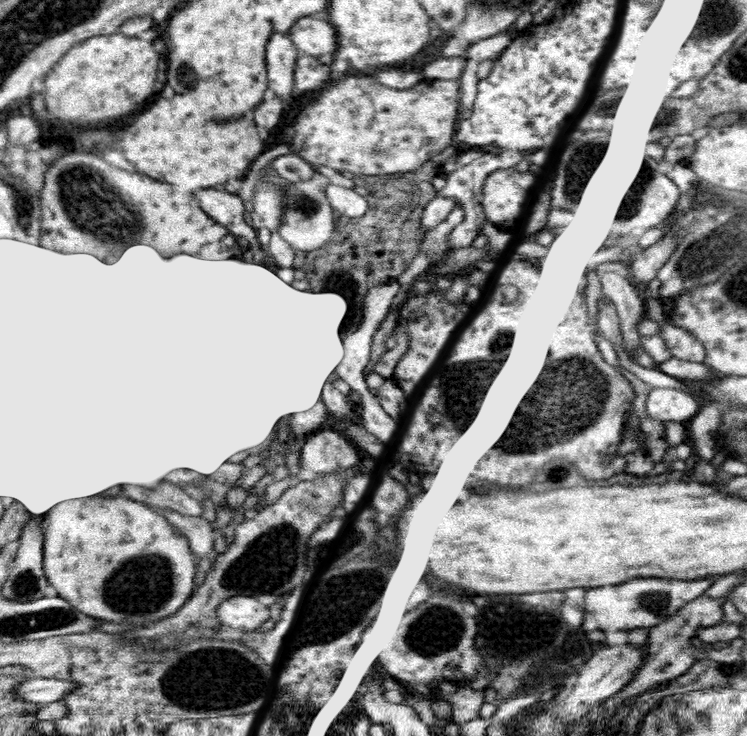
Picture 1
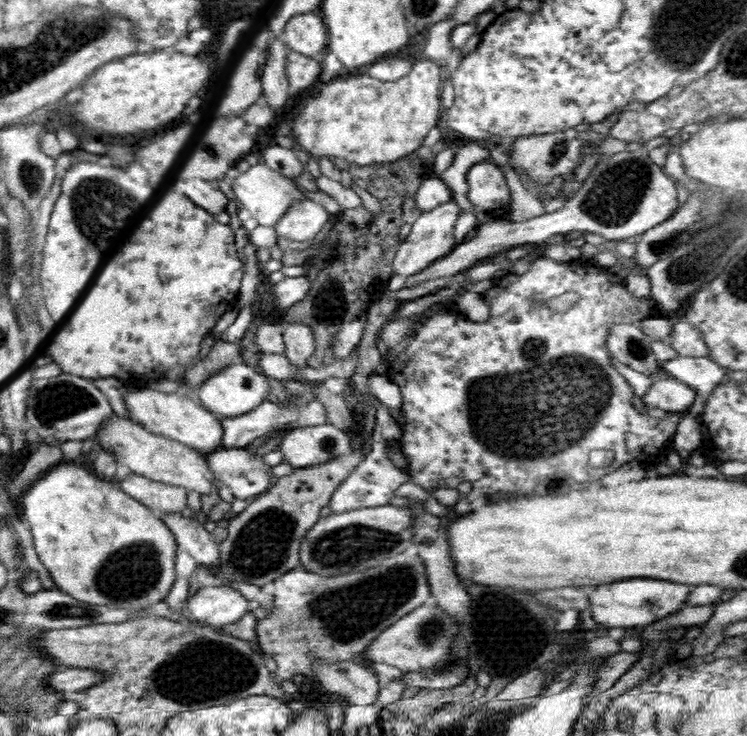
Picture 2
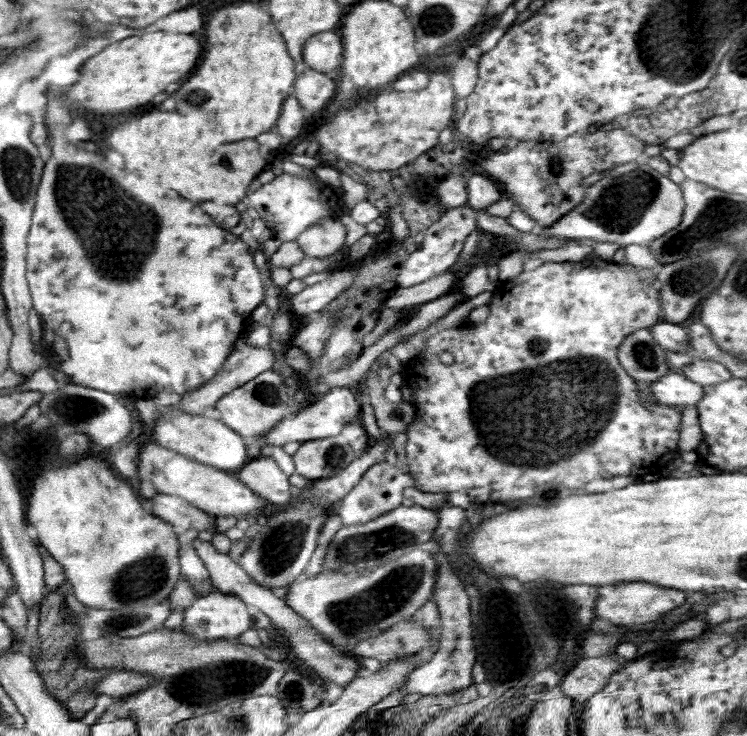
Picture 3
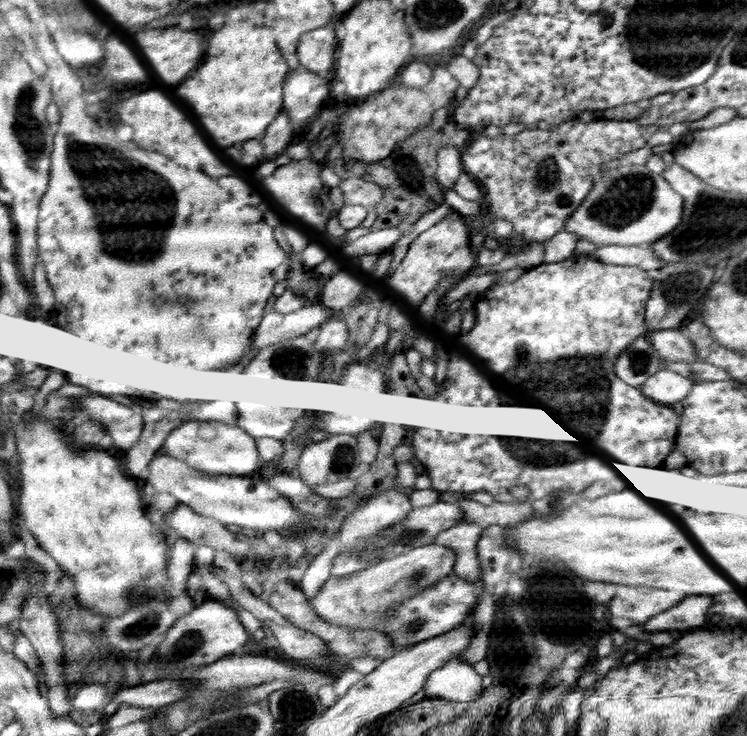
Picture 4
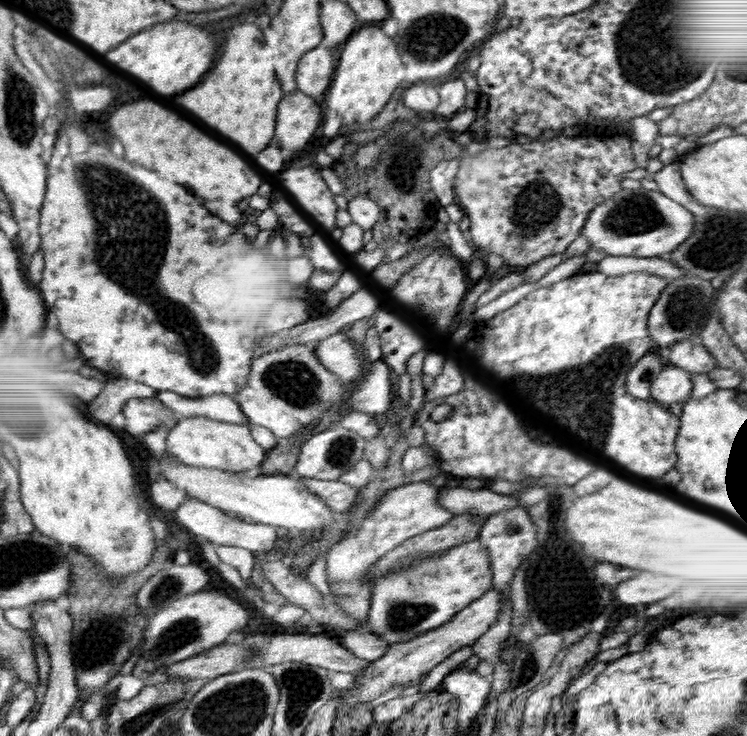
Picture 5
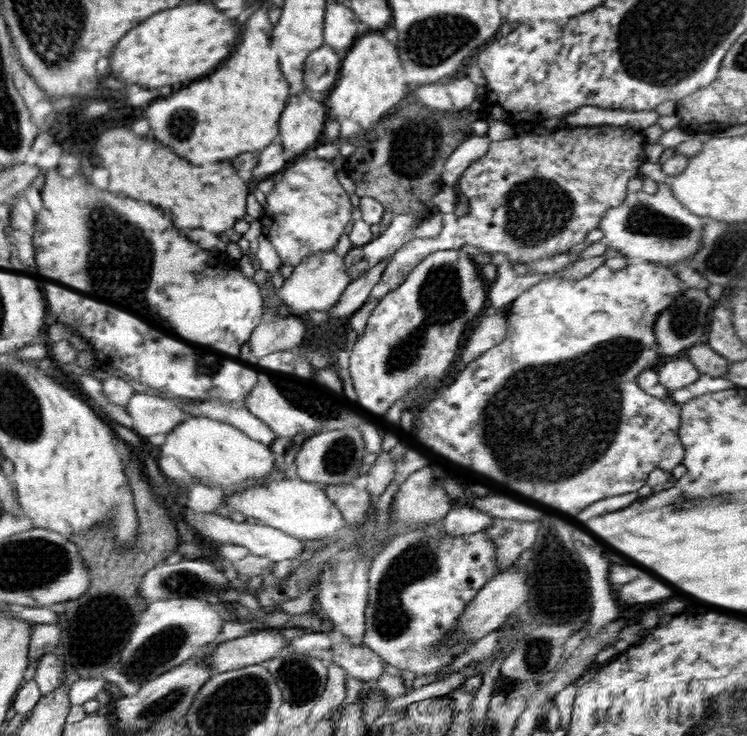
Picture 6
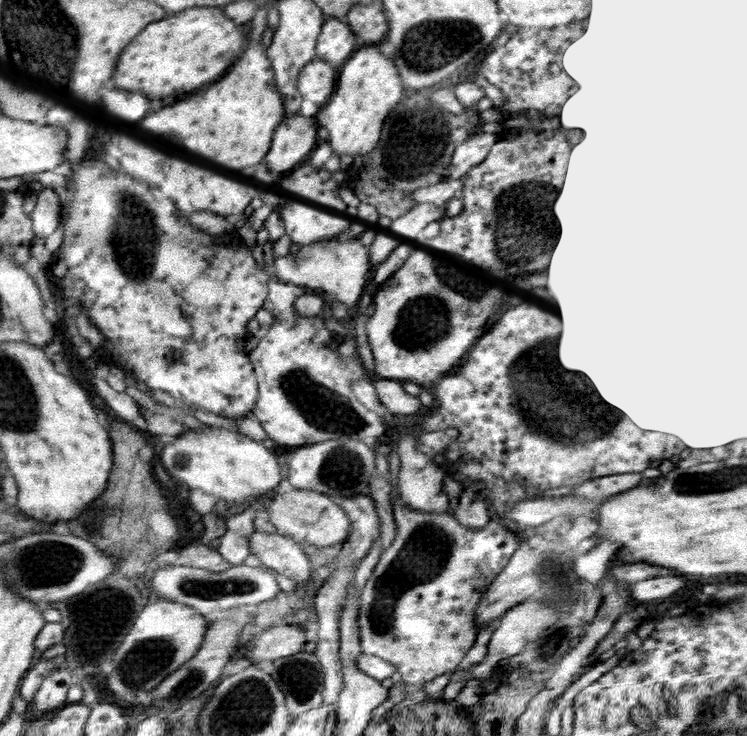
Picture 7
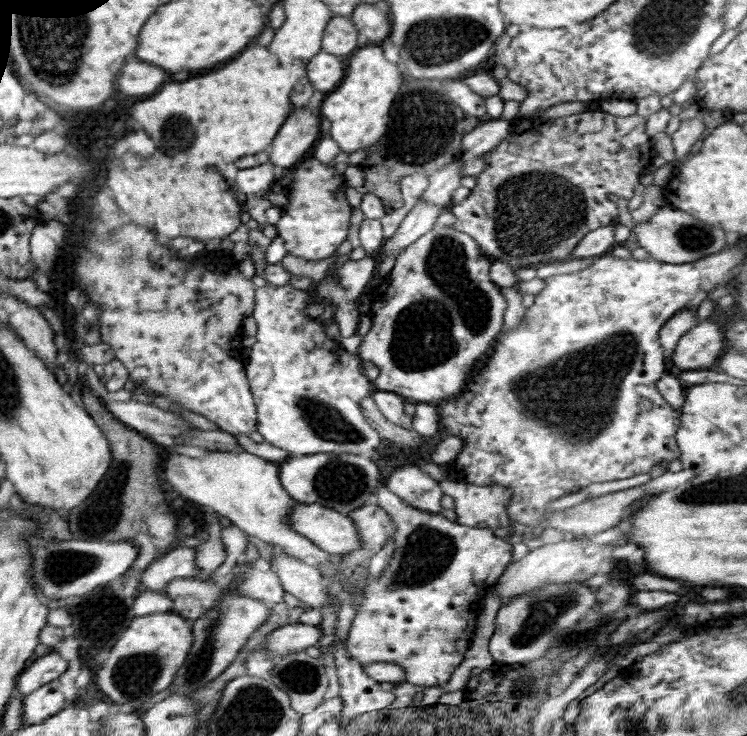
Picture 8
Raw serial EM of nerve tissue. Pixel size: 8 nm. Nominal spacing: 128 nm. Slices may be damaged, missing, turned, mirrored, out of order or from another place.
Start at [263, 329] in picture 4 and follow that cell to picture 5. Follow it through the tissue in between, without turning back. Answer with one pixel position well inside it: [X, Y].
[362, 304]

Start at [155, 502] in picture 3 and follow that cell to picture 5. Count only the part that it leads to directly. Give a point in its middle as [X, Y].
[207, 522]

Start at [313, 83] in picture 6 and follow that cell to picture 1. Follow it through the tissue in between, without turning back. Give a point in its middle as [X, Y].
[313, 35]

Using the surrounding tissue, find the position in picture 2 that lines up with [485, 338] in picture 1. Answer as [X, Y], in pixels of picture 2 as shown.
[515, 351]

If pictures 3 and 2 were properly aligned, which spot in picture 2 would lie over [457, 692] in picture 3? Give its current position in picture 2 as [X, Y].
[454, 690]

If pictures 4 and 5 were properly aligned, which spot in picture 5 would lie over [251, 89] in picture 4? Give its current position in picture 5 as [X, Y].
[249, 104]

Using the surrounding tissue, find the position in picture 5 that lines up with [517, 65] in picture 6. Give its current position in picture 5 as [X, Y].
[515, 67]

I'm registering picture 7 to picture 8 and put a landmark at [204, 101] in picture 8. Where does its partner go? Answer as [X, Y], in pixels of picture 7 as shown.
[194, 122]

